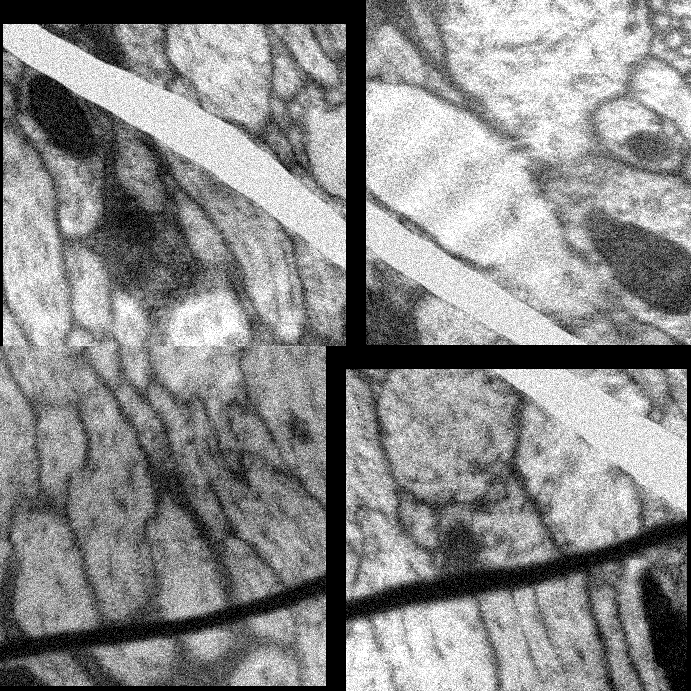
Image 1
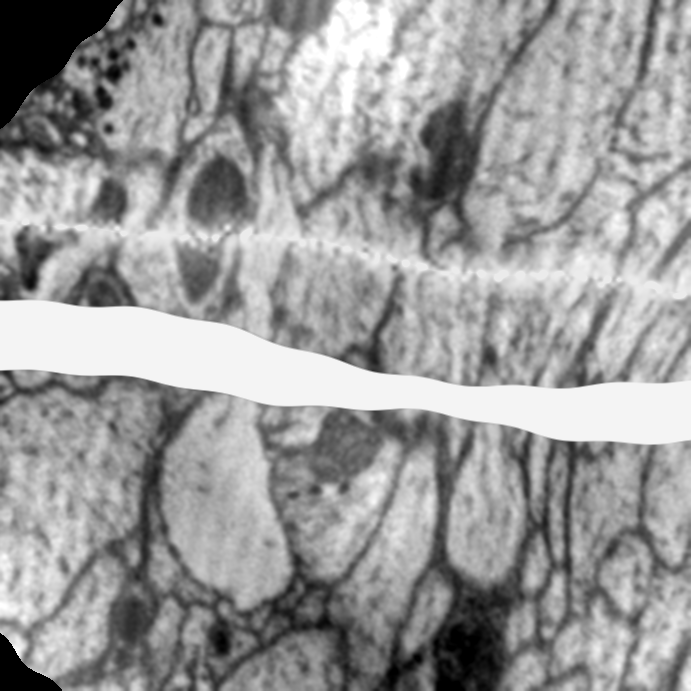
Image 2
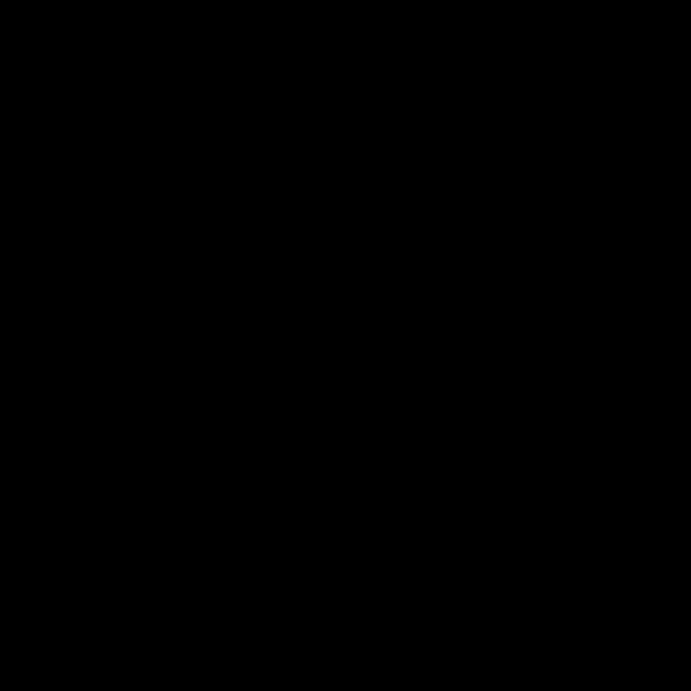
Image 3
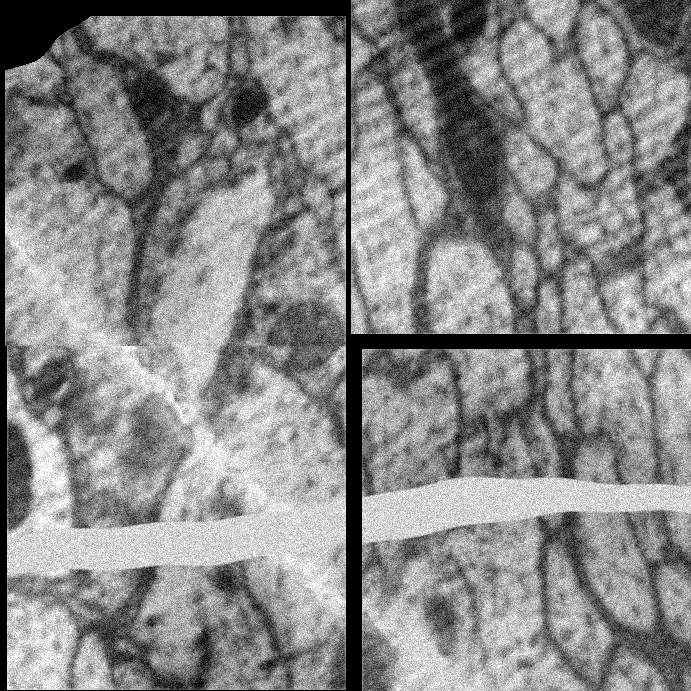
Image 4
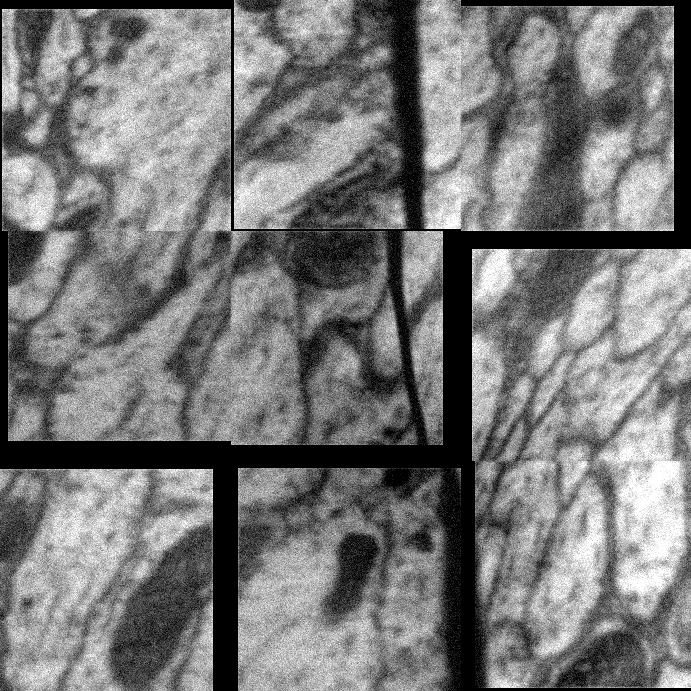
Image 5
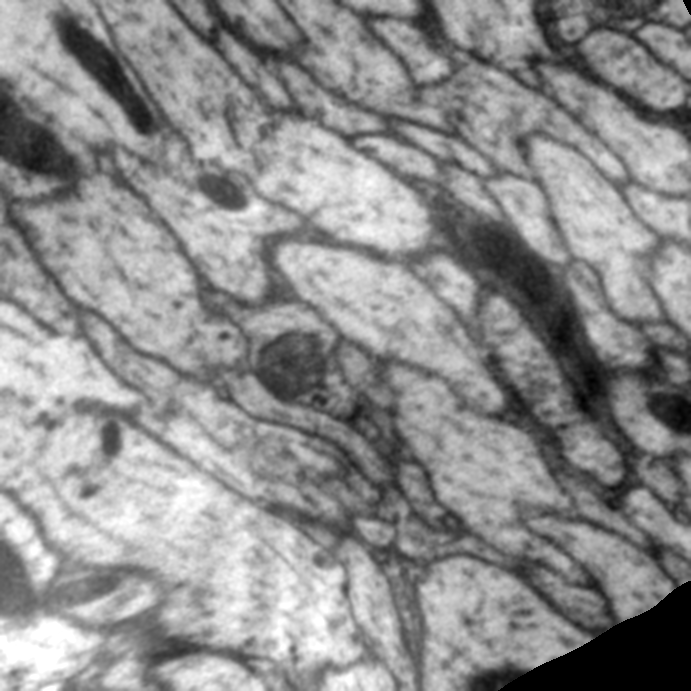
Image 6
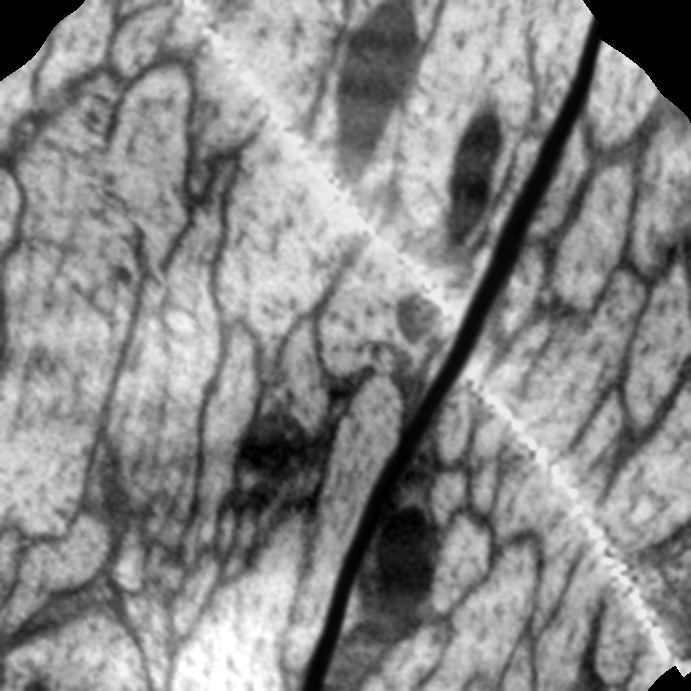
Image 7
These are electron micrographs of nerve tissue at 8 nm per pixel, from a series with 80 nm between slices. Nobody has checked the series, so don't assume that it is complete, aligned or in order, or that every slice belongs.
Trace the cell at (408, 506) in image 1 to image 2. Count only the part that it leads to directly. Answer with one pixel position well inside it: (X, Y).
(444, 225)

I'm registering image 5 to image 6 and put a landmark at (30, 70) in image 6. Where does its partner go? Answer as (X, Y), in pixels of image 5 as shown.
(251, 628)

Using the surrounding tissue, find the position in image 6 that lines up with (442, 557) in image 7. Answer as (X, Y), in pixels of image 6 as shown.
(505, 212)

